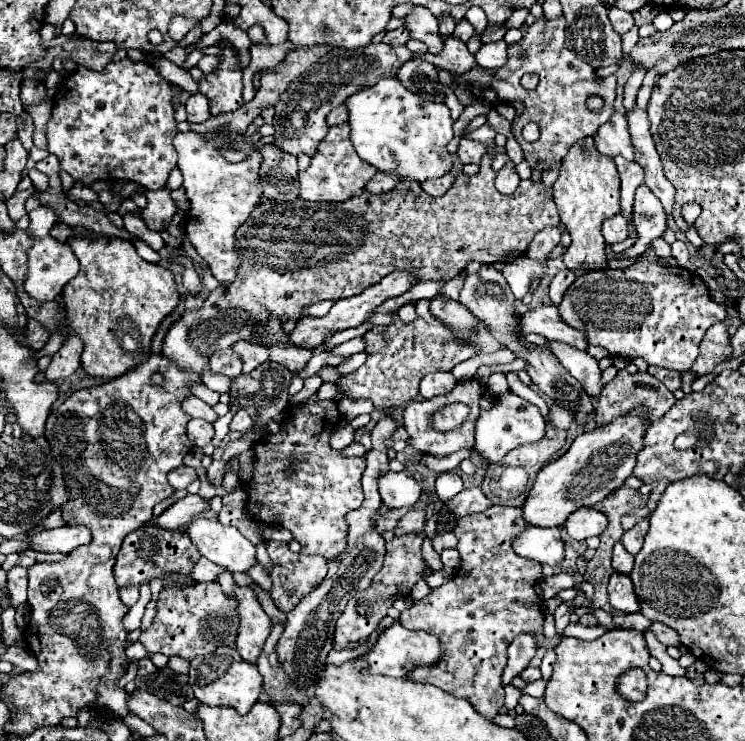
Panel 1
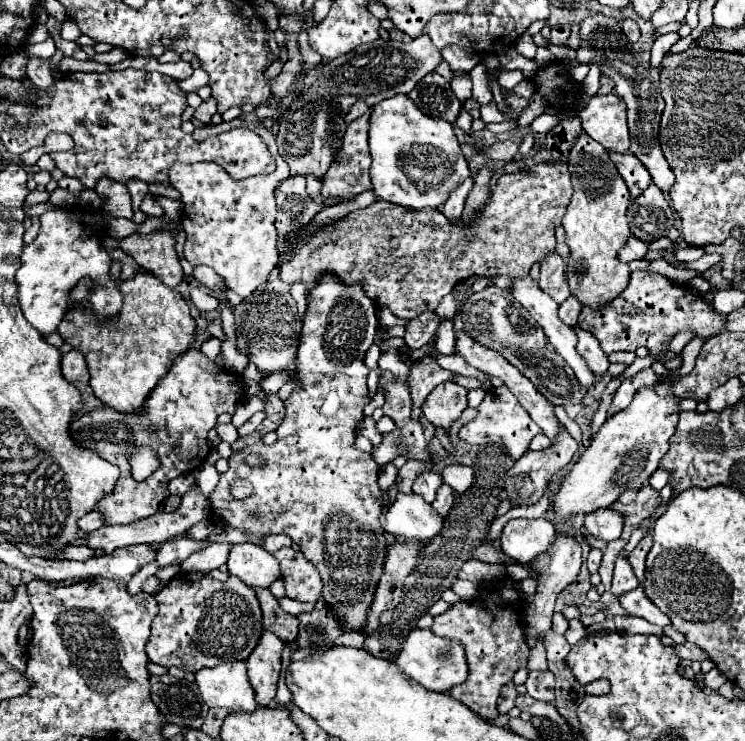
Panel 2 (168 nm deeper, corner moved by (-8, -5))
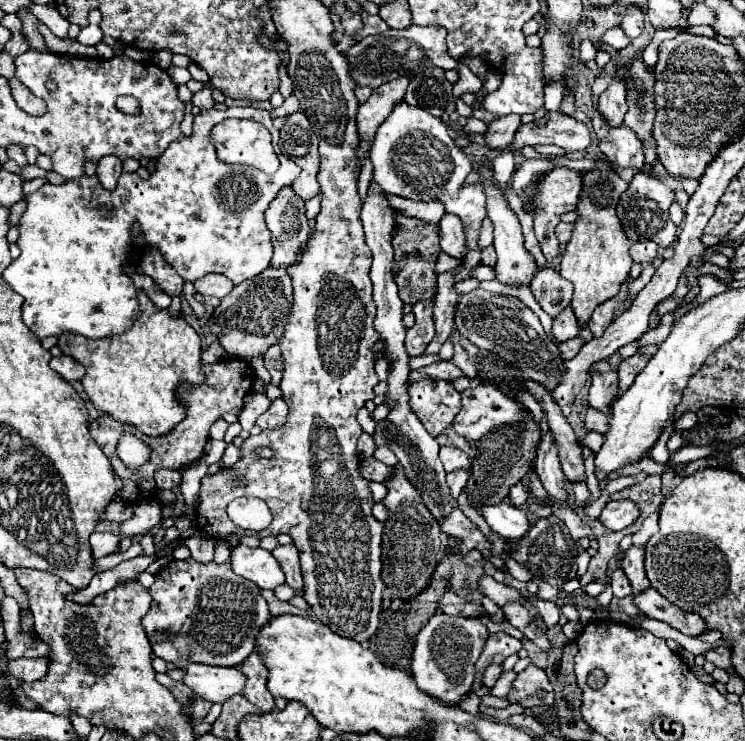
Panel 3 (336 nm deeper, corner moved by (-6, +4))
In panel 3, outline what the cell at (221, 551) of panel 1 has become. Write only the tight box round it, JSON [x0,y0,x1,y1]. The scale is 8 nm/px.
[230,544,284,590]

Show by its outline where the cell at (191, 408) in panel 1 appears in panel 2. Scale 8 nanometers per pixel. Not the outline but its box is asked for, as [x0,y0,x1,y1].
[216,423,238,443]

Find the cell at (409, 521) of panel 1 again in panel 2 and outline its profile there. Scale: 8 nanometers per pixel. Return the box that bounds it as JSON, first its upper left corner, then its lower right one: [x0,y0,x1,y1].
[432,483,454,515]

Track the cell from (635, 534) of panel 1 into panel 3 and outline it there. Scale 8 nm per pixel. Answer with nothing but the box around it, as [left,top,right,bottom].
[620,546,650,596]

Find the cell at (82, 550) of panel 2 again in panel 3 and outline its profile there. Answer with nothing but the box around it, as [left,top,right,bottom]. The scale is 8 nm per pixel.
[90,532,120,560]

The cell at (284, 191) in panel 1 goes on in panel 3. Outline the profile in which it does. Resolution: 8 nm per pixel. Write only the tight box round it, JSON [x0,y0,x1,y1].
[266,188,310,268]

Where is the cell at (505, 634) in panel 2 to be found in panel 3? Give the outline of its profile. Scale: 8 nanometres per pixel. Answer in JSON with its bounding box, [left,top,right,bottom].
[472,634,522,690]

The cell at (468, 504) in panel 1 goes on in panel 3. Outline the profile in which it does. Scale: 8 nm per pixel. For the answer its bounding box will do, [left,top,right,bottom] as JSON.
[508,482,530,506]

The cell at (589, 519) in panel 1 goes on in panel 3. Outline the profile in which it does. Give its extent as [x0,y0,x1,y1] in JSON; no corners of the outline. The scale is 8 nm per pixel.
[600,500,640,530]

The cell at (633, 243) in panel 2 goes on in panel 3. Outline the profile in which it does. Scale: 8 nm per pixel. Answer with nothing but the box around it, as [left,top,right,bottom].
[630,240,658,264]

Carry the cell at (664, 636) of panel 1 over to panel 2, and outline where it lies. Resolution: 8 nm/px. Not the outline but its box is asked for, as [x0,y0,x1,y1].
[672,643,708,661]

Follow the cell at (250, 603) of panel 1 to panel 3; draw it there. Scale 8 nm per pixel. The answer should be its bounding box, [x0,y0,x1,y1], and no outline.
[240,652,274,712]

